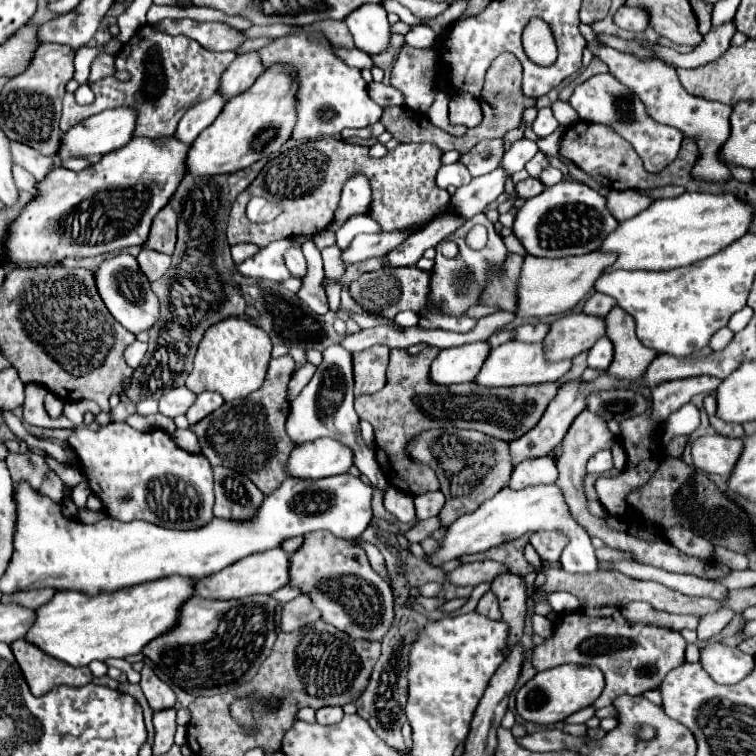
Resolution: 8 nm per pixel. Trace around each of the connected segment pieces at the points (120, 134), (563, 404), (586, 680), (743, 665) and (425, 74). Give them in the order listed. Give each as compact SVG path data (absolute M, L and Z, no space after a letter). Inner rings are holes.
M121 106L121 108L103 110L101 114L95 114L95 116L87 118L85 122L79 122L67 134L63 134L61 150L57 152L57 162L67 160L67 158L77 158L77 156L89 156L89 154L109 154L109 152L125 146L133 138L135 126L137 126L135 108Z
M601 372L601 376L593 382L567 382L559 388L557 396L551 400L551 404L547 406L543 418L539 420L539 424L529 430L525 436L521 436L519 440L515 442L509 442L509 456L511 456L511 464L513 468L523 462L523 460L529 460L529 458L539 458L539 456L549 456L563 440L563 436L567 434L571 422L577 418L577 414L583 412L583 404L585 404L585 390L593 392L593 390L611 390L611 388L617 388L619 382L615 378L609 378L607 372Z
M561 664L551 670L537 672L519 692L517 692L517 714L535 724L557 724L569 714L591 706L603 692L603 672L597 666Z
M711 642L701 648L701 666L719 684L737 684L755 666L755 658L741 652L739 648L729 648L719 642Z
M437 44L429 50L417 50L411 46L403 46L393 70L391 70L391 86L399 88L405 94L405 106L415 113L426 112L434 102L437 87L435 76L437 75Z

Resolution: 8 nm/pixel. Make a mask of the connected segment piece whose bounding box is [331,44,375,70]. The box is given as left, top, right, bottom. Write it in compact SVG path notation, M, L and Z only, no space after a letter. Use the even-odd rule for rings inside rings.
M331 44L331 48L333 48L333 54L337 56L337 58L341 58L347 66L351 66L351 68L359 68L359 70L363 70L363 68L367 68L367 70L371 70L375 64L373 64L373 60L367 56L367 54L361 54L359 50L355 50L355 48L339 48L339 46L333 46Z

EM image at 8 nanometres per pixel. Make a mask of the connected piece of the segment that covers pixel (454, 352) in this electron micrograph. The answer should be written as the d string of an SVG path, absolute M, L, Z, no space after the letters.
M473 342L441 350L431 364L431 378L433 382L447 386L459 382L471 382L479 374L489 352L491 352L489 342Z

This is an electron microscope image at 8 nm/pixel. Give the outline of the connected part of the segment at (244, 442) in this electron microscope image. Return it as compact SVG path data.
M281 356L269 362L267 378L263 386L249 396L233 402L225 402L219 410L191 426L201 442L201 454L209 458L211 466L229 466L245 474L263 494L277 488L285 480L283 466L293 450L293 442L285 432L285 420L289 414L287 384L295 372L293 358Z

